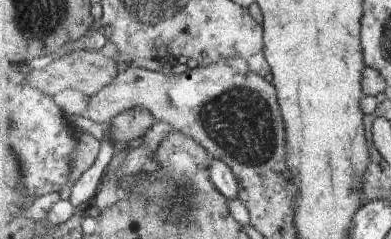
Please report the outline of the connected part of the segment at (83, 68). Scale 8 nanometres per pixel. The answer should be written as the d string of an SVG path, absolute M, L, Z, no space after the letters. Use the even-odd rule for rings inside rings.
M84 50L74 51L62 58L52 59L32 67L28 72L30 86L36 86L47 95L55 96L62 94L66 89L78 89L89 97L102 92L120 73L119 62L116 58L104 56L100 51Z

